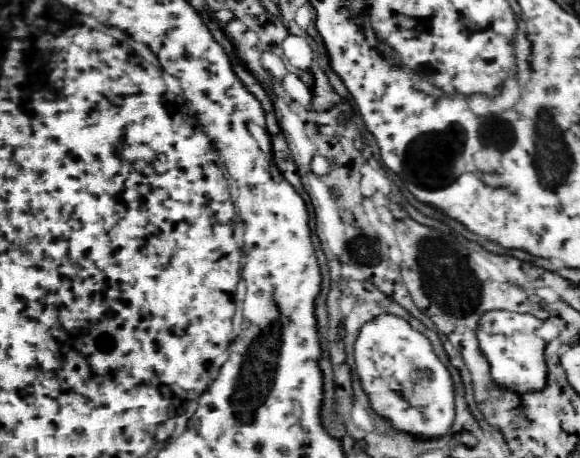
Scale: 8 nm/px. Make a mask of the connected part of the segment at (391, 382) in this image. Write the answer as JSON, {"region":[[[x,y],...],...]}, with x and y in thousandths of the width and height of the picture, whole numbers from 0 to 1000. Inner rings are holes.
{"region":[[[664,683],[629,705],[612,745],[612,797],[616,797],[616,819],[622,828],[622,841],[636,862],[643,897],[650,906],[667,910],[678,924],[678,932],[684,932],[688,941],[702,941],[722,959],[760,954],[778,941],[778,928],[784,919],[784,845],[781,845],[778,814],[767,801],[767,793],[760,793],[760,784],[750,775],[743,745],[729,727],[712,718],[705,701]]]}

